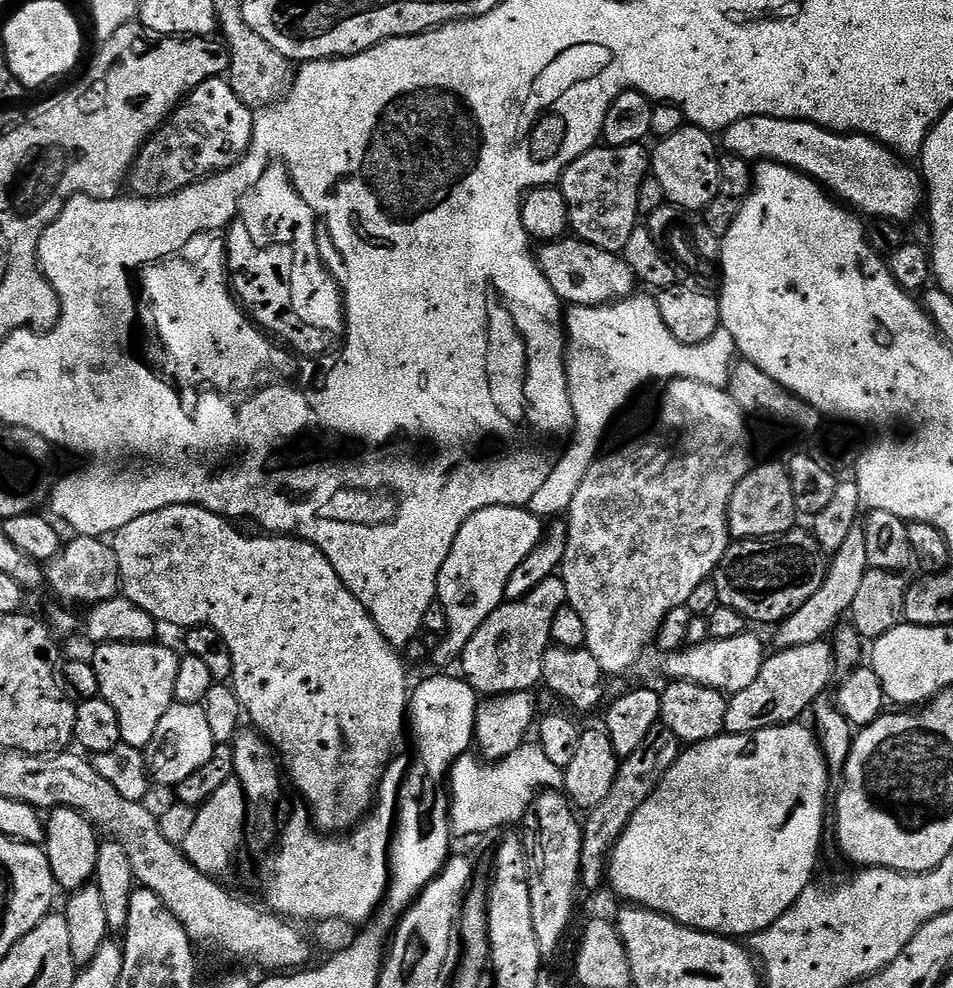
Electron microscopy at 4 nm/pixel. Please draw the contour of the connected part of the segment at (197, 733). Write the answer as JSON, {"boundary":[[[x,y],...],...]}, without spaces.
{"boundary":[[[173,703],[166,714],[162,714],[162,722],[158,722],[158,730],[154,730],[154,738],[150,738],[148,747],[143,749],[143,761],[147,765],[147,773],[153,781],[175,786],[180,784],[198,766],[204,765],[216,749],[214,734],[210,734],[210,725],[206,722],[203,704]]]}

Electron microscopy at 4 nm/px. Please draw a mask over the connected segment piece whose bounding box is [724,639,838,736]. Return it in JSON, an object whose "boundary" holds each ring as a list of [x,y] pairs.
{"boundary":[[[827,639],[809,645],[781,648],[765,659],[758,678],[746,690],[731,693],[724,732],[729,736],[749,736],[752,732],[794,724],[804,711],[811,709],[825,695],[828,679],[838,672],[834,663],[831,643]]]}

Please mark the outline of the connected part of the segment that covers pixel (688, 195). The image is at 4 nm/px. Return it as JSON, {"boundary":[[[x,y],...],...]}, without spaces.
{"boundary":[[[686,126],[678,130],[678,134],[670,134],[670,138],[660,140],[657,148],[650,152],[650,176],[662,185],[665,201],[676,205],[685,213],[703,213],[705,208],[714,202],[720,185],[720,158],[718,144],[713,133],[704,132],[700,128]]]}

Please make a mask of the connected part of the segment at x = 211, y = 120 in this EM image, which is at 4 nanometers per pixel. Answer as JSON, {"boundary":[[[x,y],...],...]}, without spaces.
{"boundary":[[[217,78],[202,82],[202,86],[198,86],[189,96],[181,100],[175,112],[153,132],[152,137],[140,149],[140,153],[136,155],[136,161],[132,164],[130,188],[136,191],[133,193],[137,197],[157,200],[163,196],[172,196],[186,186],[213,176],[215,172],[224,172],[227,168],[233,168],[248,152],[252,141],[253,123],[253,109],[247,108],[242,98],[234,94],[227,79]]]}

